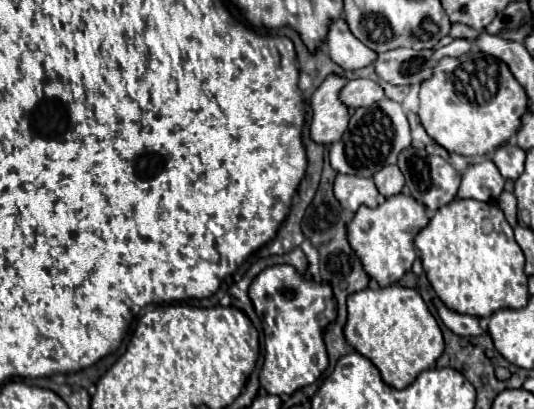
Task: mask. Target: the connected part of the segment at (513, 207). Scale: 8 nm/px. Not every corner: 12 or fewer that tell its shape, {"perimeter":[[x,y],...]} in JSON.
{"perimeter":[[503,191],[497,199],[508,223],[517,224],[517,200]]}

